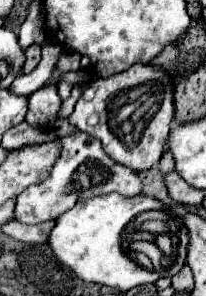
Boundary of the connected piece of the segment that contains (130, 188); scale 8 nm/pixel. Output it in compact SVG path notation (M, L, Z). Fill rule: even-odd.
M74 131L72 137L62 137L62 155L58 159L58 165L54 165L52 173L48 175L48 179L34 187L28 187L18 197L16 219L20 219L22 223L54 221L58 213L74 207L76 199L112 193L112 191L126 197L136 197L142 193L142 181L134 169L124 167L114 159L110 159L102 149L100 139L94 139L82 131Z

